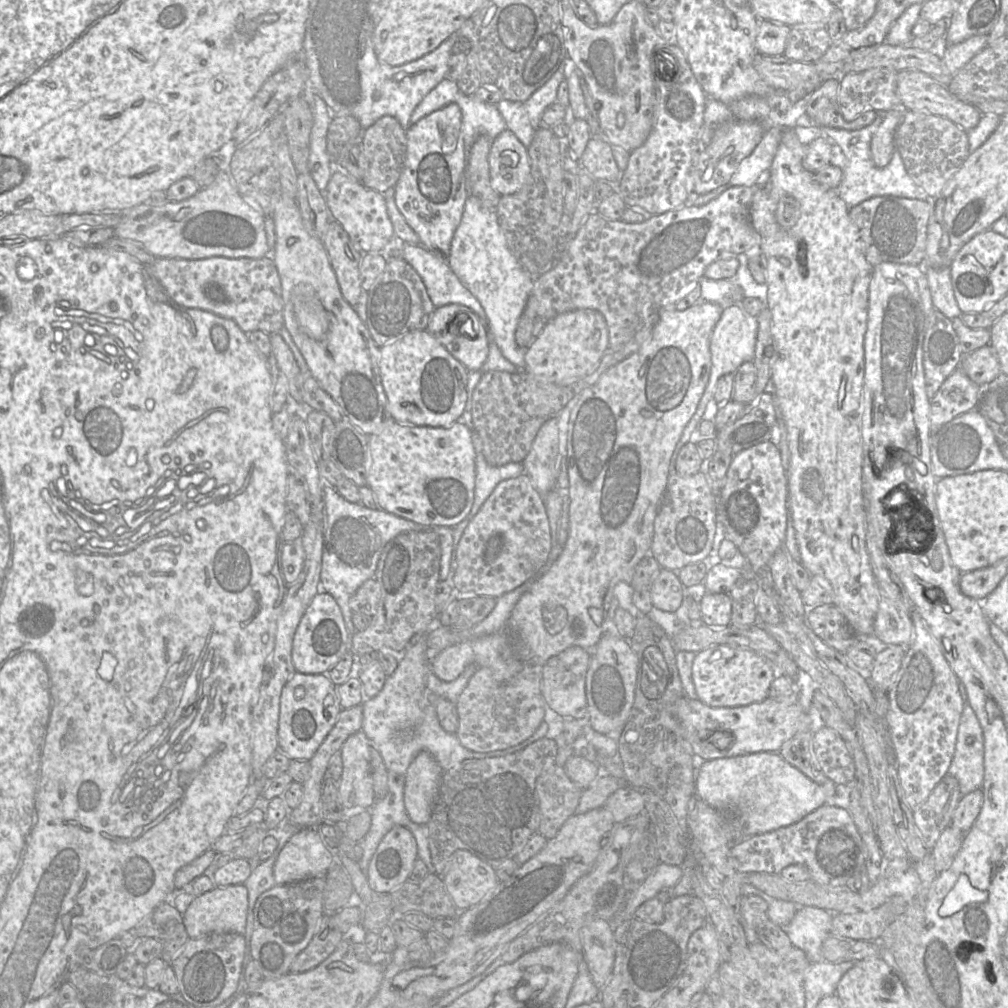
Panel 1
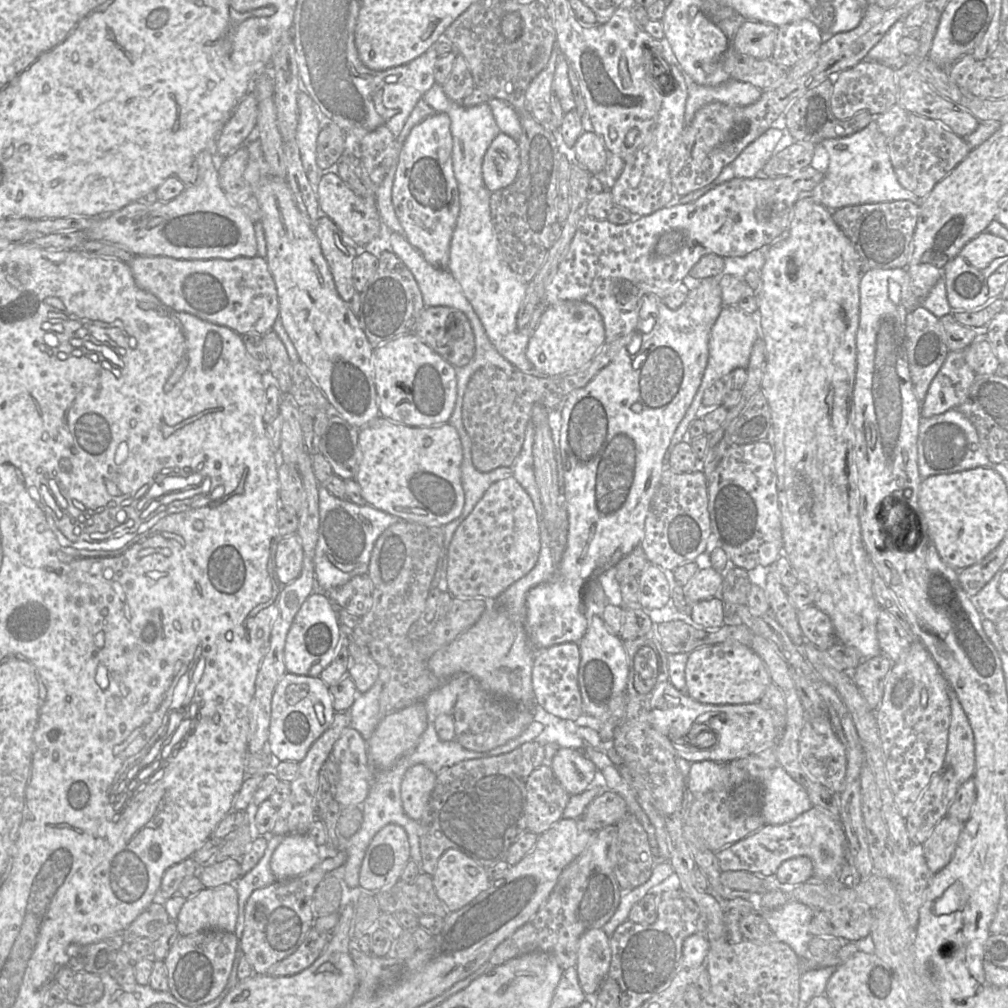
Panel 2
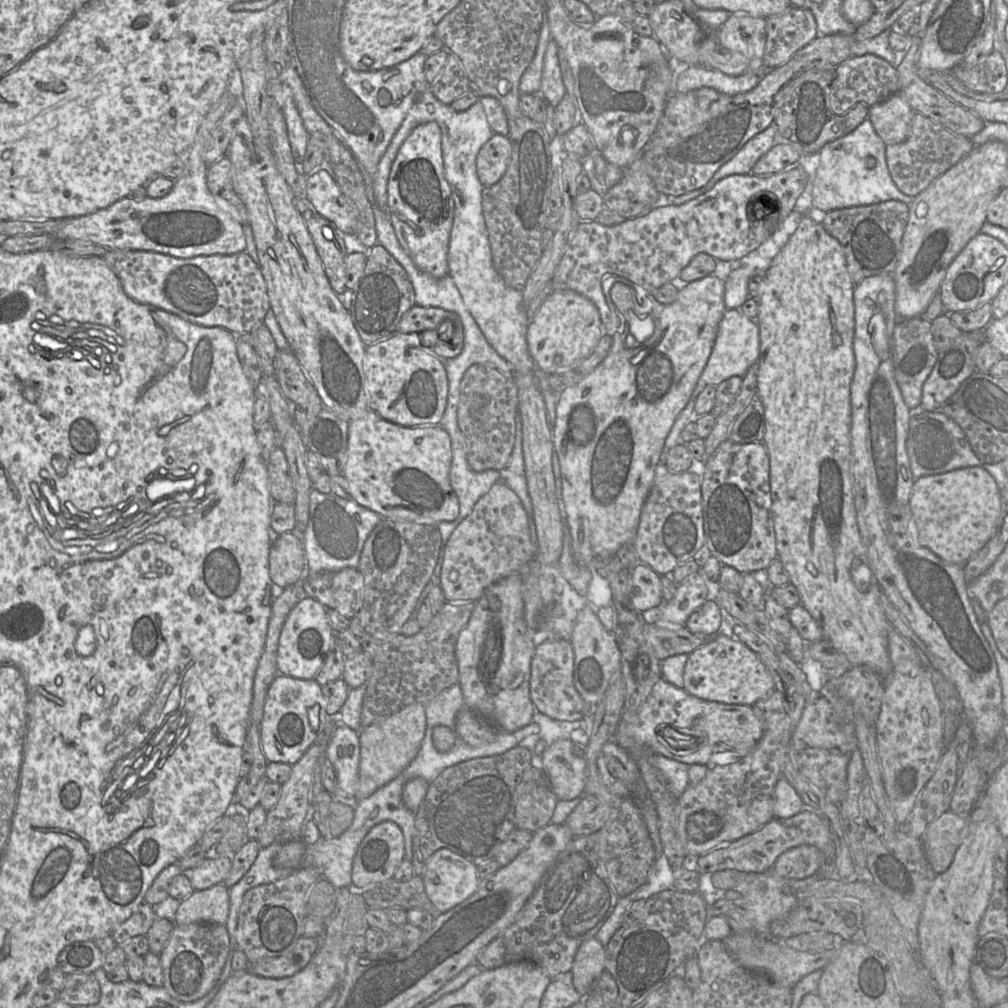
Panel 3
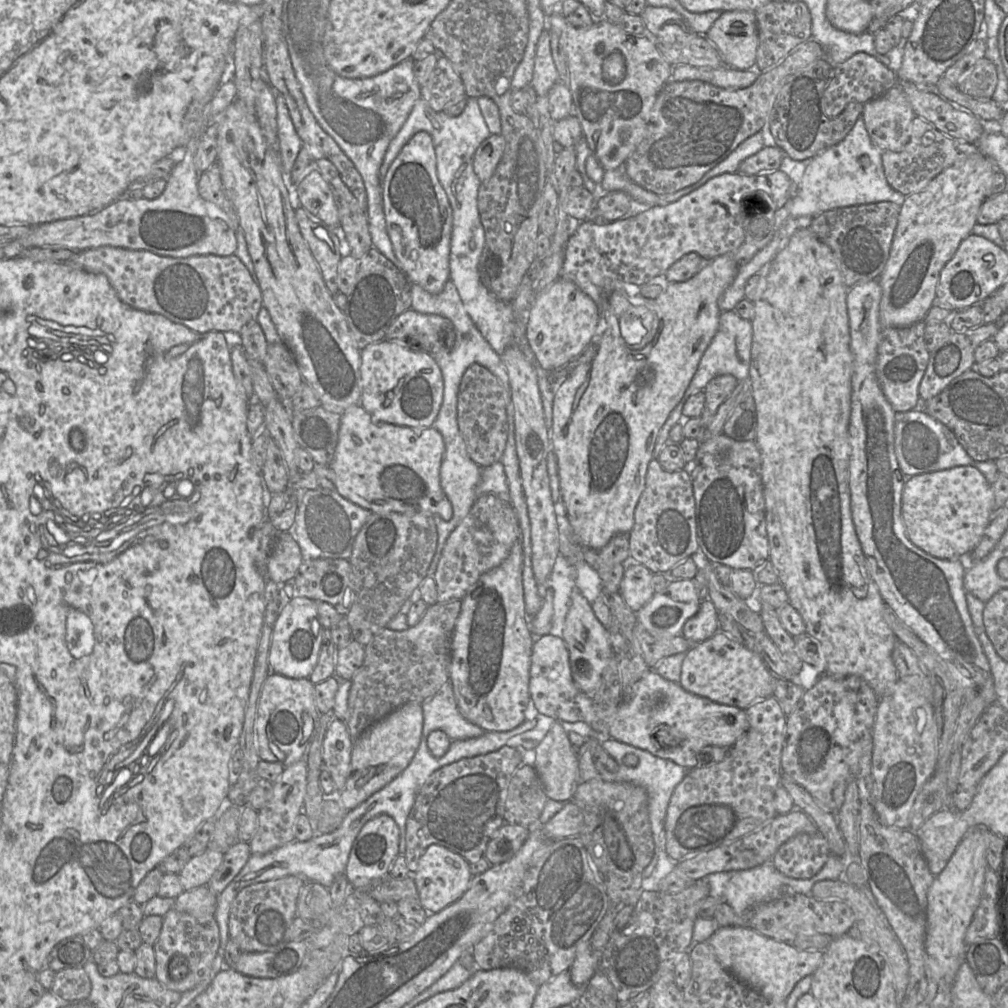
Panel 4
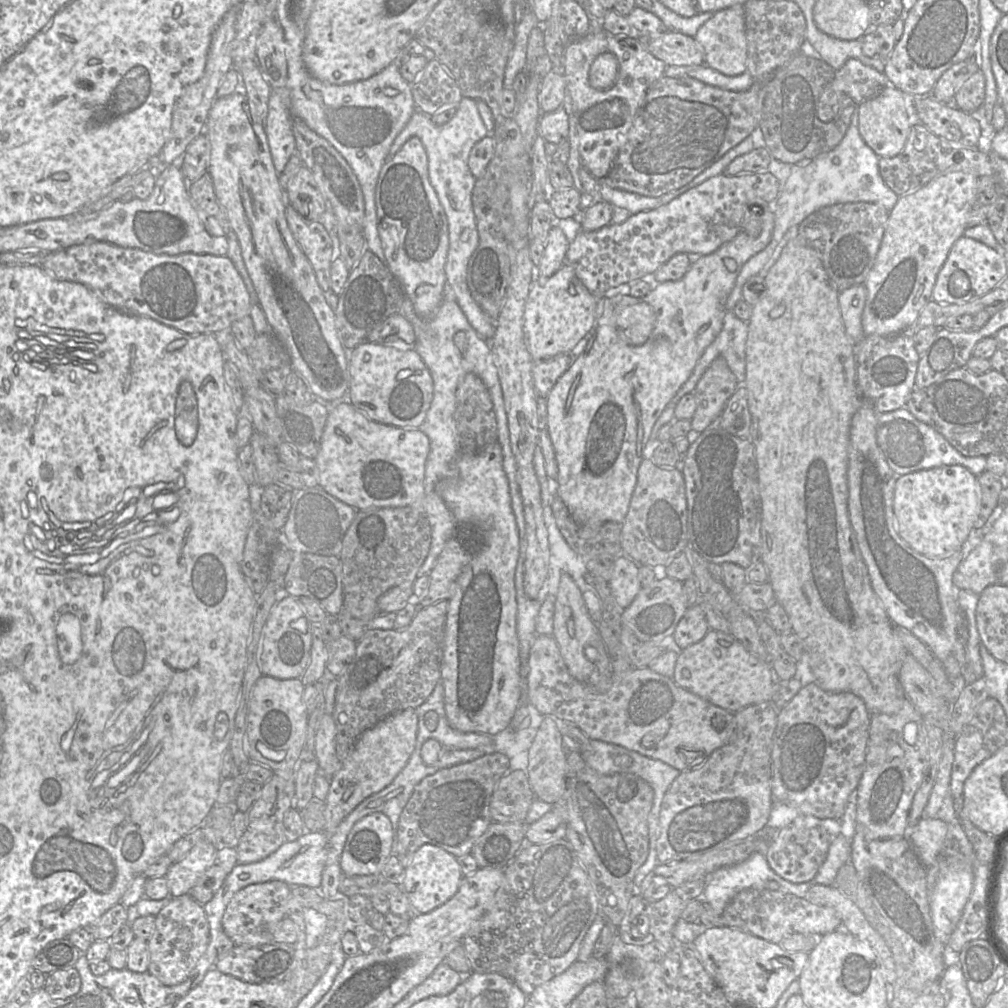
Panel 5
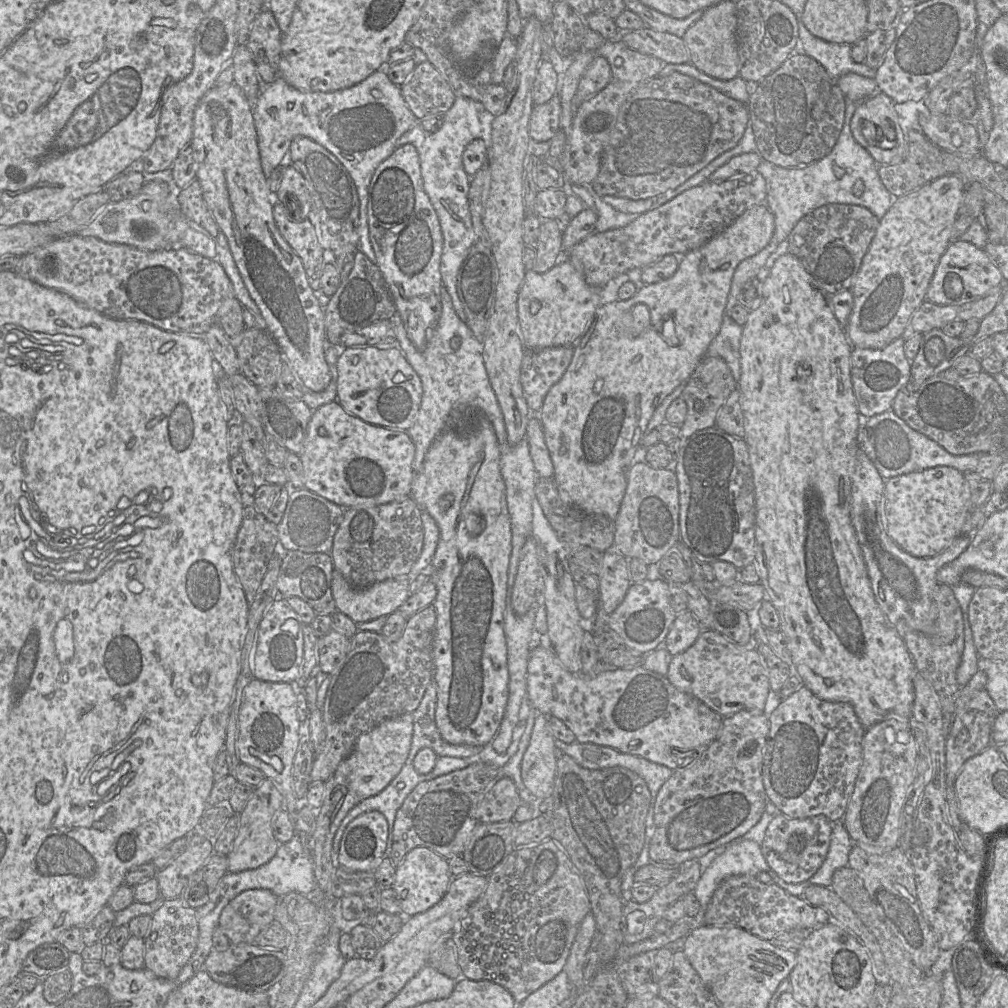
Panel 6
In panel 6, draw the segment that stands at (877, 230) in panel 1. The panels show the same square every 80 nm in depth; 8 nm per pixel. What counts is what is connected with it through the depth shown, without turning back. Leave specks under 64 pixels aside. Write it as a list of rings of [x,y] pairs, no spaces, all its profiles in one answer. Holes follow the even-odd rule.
[[[831,203],[802,217],[788,236],[788,252],[803,264],[817,288],[828,296],[850,289],[876,234],[880,219],[863,206]]]

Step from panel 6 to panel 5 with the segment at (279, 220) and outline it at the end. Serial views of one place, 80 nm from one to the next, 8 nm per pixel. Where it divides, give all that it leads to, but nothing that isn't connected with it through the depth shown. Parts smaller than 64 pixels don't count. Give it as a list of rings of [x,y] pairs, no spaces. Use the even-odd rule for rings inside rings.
[[[287,205],[285,214],[289,229],[308,258],[319,286],[324,292],[332,292],[330,287],[333,251],[331,236],[320,222],[305,219],[290,205]]]

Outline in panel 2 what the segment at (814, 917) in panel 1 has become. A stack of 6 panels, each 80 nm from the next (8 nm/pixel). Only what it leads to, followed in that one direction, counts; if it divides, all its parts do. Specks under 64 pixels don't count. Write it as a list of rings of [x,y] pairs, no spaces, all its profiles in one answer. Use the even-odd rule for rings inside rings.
[[[790,901],[773,910],[759,910],[759,913],[761,913],[761,916],[765,919],[778,941],[790,946],[800,958],[811,957],[808,945],[814,935],[809,932],[809,924],[814,912],[813,908],[798,901]]]

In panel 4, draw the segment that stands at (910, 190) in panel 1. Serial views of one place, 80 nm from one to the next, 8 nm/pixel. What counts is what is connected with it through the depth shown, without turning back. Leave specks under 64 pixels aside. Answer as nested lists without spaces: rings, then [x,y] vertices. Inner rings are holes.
[[[860,116],[841,142],[813,157],[794,196],[790,199],[789,215],[793,218],[814,217],[835,208],[882,201],[901,206],[906,196],[893,189],[886,180],[882,164],[883,152],[870,139],[863,116]],[[863,156],[869,157],[868,166],[861,164]]]

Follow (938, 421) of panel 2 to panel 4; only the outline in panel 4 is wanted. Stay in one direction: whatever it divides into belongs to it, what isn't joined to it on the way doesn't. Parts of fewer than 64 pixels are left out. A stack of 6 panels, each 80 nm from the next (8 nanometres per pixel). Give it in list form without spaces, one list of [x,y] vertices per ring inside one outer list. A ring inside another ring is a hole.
[[[918,410],[895,413],[894,450],[901,471],[909,477],[973,464],[973,459],[947,426]]]

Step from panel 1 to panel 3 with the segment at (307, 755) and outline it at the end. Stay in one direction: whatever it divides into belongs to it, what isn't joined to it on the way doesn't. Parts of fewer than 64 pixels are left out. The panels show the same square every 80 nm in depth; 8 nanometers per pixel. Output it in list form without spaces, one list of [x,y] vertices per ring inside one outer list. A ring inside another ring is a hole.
[[[277,674],[269,686],[264,703],[263,718],[260,723],[262,752],[268,762],[295,764],[317,738],[319,730],[311,726],[309,709],[319,704],[319,728],[324,727],[328,713],[327,699],[321,686],[313,679],[298,679],[284,674]]]

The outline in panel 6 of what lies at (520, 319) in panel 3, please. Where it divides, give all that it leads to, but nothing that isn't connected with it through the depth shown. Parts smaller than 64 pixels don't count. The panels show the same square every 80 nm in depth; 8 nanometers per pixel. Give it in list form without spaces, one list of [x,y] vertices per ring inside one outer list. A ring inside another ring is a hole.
[[[457,95],[452,107],[444,113],[444,121],[438,131],[427,132],[418,122],[396,143],[396,148],[412,144],[419,154],[423,187],[436,211],[443,234],[440,262],[442,283],[447,292],[451,291],[453,294],[454,303],[460,315],[463,315],[463,308],[456,292],[456,277],[474,241],[468,200],[471,176],[464,170],[462,155],[467,145],[475,139],[483,138],[487,130],[480,121],[476,102],[479,101]]]

